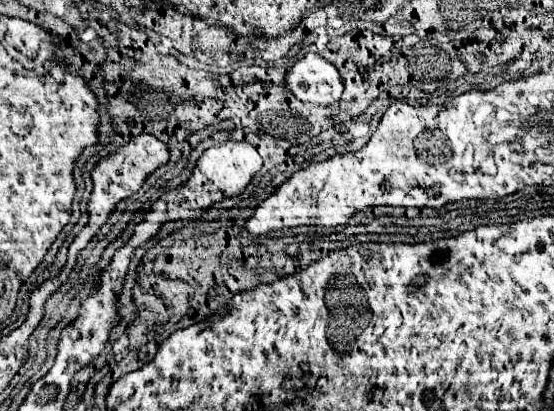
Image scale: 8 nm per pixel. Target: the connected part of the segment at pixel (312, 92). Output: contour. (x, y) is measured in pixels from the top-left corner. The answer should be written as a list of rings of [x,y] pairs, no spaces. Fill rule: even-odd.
[[[309,52],[293,62],[285,74],[285,88],[301,102],[329,106],[343,94],[343,82],[337,68],[323,56]]]

